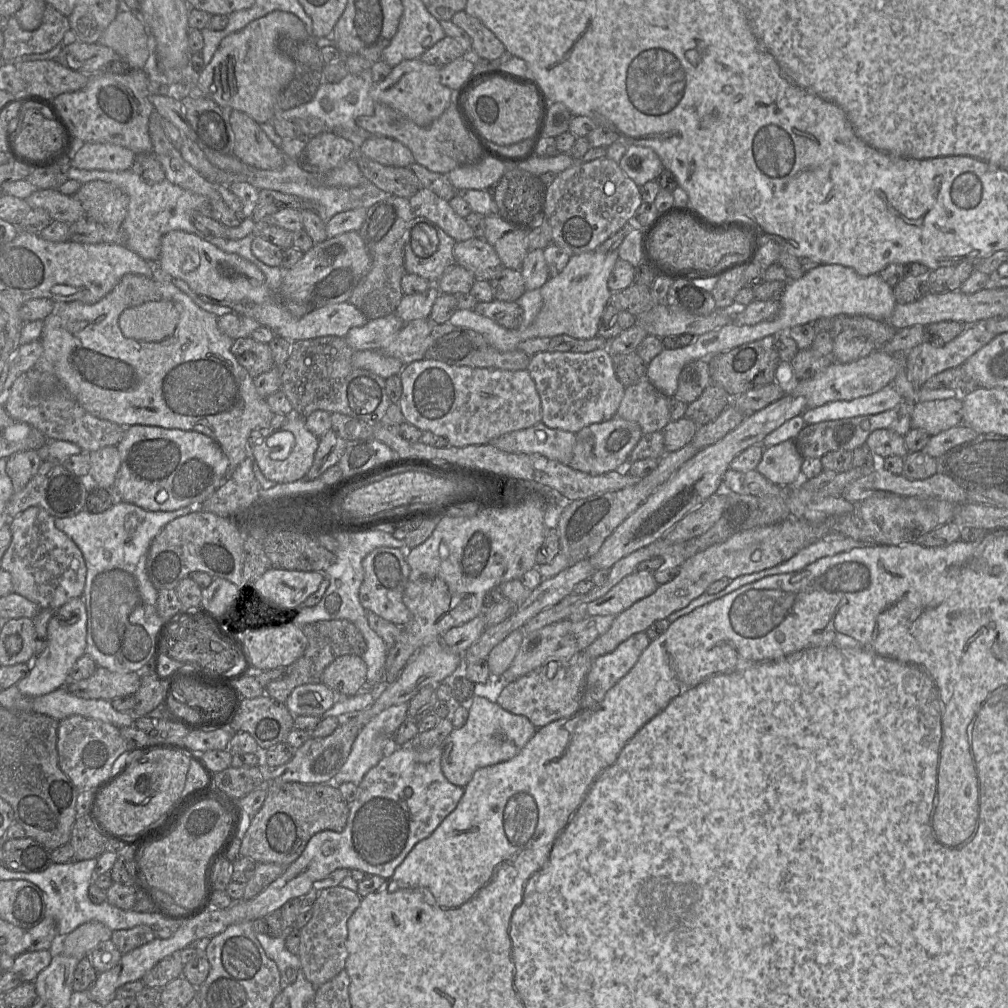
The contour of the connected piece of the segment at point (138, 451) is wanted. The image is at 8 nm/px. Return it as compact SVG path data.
M133 425L125 429L116 447L121 465L112 487L114 496L147 511L198 507L229 472L229 460L218 443L197 431Z

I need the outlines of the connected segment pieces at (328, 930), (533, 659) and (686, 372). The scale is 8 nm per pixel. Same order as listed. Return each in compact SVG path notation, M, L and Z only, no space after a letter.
M335 886L323 889L313 904L313 915L300 930L301 943L298 953L305 978L315 987L320 987L345 969L348 951L347 922L359 907L362 897L348 888Z
M613 615L587 616L578 622L566 619L547 625L534 632L524 633L522 643L512 664L497 678L501 678L505 684L509 684L549 661L570 658L578 652L585 651L598 637L609 630L615 617Z
M692 360L682 368L674 396L689 404L695 401L711 382L708 360Z

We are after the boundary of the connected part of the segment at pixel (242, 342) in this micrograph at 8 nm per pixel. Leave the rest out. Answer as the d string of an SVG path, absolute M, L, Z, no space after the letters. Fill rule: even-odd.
M251 336L235 339L231 352L253 378L275 366L268 343L258 342Z

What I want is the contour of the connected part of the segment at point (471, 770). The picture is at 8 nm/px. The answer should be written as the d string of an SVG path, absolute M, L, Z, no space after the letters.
M474 696L468 711L466 723L461 728L454 728L442 744L441 757L443 775L450 783L463 788L478 769L515 757L537 730L527 717L510 713L485 697Z

